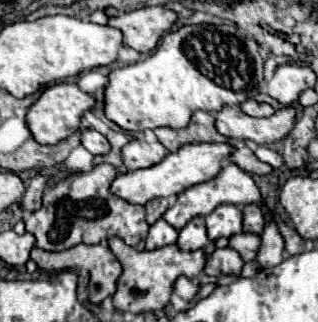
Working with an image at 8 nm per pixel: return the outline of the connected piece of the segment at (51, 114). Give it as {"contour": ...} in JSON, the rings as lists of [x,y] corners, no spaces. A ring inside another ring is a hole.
{"contour":[[[57,83],[57,85],[49,85],[41,97],[31,105],[29,113],[27,113],[27,125],[35,137],[37,143],[43,143],[43,145],[55,145],[57,141],[63,141],[65,137],[73,135],[79,125],[81,125],[81,117],[85,111],[93,109],[95,105],[95,99],[93,95],[81,91],[75,83]],[[61,109],[67,109],[67,115],[61,111]]]}

